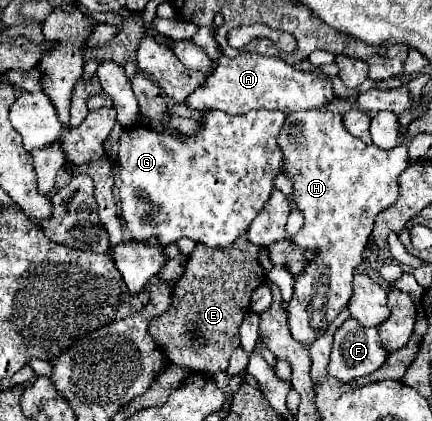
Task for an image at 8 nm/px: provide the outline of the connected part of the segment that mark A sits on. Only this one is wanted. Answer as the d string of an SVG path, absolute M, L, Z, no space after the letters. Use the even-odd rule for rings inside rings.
M242 52L236 58L222 56L216 72L188 96L186 106L192 110L222 110L228 114L244 114L248 110L260 108L290 114L296 110L324 108L332 100L334 100L332 80L326 78L318 68L298 70L280 58Z

